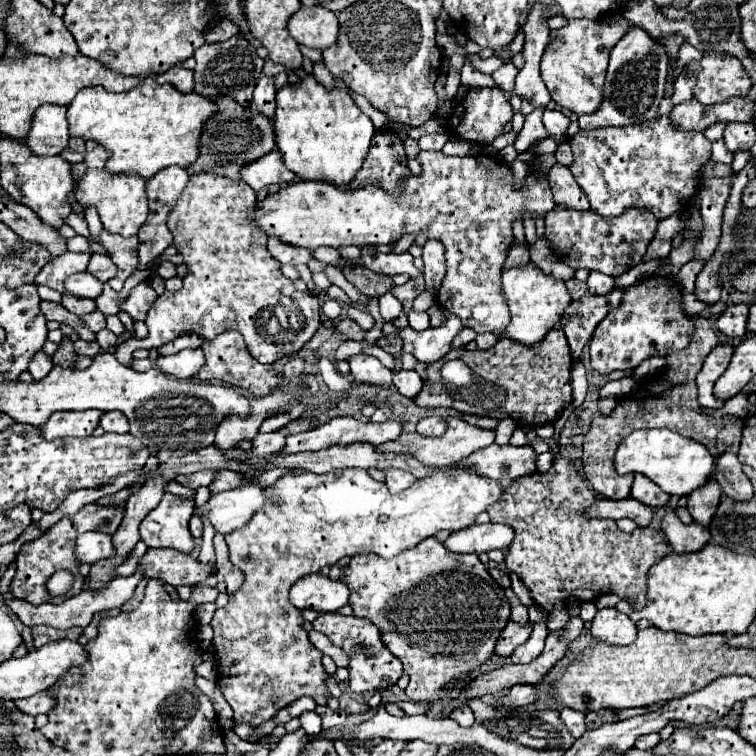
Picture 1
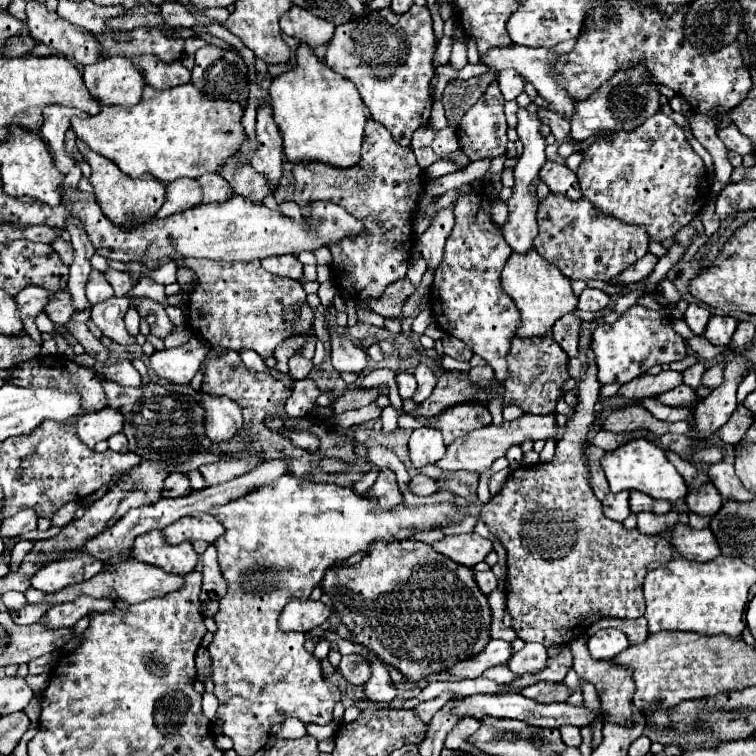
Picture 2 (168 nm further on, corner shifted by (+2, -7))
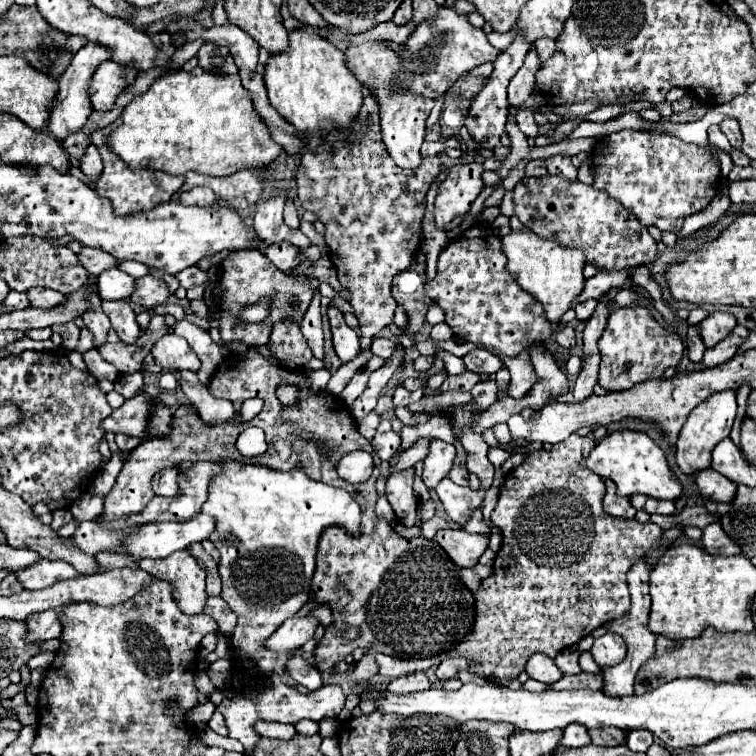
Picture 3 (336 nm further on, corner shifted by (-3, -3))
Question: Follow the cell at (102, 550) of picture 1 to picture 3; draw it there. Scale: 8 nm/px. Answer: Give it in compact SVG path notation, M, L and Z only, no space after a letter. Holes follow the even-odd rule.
M47 559L35 561L29 567L15 573L17 581L25 589L45 589L45 587L53 585L55 581L73 579L75 575L79 575L79 573L73 567L69 567L69 563L65 565L63 561L47 561Z

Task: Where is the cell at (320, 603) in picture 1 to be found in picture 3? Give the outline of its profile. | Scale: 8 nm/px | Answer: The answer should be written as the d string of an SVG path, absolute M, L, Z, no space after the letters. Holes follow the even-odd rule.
M311 615L291 617L265 641L265 647L275 653L289 653L301 649L309 639L313 639L317 625L319 621Z

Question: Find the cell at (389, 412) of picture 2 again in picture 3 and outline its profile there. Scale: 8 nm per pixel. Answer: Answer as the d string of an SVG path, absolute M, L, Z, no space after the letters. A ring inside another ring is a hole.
M387 431L387 433L375 433L375 437L371 439L371 445L373 449L377 451L377 455L387 461L399 447L399 435L393 433L393 431Z

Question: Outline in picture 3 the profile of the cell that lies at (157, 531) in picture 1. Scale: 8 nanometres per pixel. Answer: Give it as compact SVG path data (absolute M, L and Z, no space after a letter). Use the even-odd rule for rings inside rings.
M177 551L165 559L145 559L139 567L155 579L167 581L173 587L173 599L185 615L203 613L205 593L205 569L187 553Z

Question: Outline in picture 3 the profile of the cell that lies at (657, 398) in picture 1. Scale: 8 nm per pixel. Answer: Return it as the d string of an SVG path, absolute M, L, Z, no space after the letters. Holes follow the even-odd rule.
M607 481L605 485L607 485L607 493L605 493L605 497L603 497L603 509L605 509L605 513L611 515L611 517L633 519L637 511L635 511L633 505L629 503L629 499L627 499L627 497L619 497L619 495L615 493L613 483Z

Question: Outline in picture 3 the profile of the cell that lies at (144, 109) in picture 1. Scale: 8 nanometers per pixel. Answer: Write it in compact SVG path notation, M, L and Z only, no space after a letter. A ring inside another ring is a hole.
M201 67L165 75L147 93L135 97L121 117L123 125L111 133L107 147L133 171L141 171L141 161L147 159L151 169L171 175L187 171L233 175L241 169L269 165L283 153L257 115L251 93L241 85L239 75L213 75Z

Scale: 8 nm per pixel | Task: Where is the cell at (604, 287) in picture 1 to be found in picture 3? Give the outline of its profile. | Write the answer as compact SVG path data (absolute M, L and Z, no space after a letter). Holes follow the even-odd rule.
M589 299L589 301L579 303L579 305L575 307L577 319L579 319L579 321L587 321L587 319L591 317L591 313L593 313L593 309L595 309L595 307L597 307L597 301L595 301L595 299Z

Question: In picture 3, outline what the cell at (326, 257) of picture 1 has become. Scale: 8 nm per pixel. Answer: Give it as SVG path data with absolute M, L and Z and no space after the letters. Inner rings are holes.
M279 193L279 195L265 199L259 205L259 211L255 213L257 239L263 239L267 245L273 245L273 243L283 241L283 239L291 239L293 245L303 249L309 245L309 239L299 229L291 229L283 223L285 201L287 201L287 195Z

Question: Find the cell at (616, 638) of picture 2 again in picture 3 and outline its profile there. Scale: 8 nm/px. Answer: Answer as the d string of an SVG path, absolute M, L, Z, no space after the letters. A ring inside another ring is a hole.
M605 633L605 635L597 637L595 643L593 643L593 649L591 649L591 655L593 655L595 663L601 669L603 667L613 667L619 661L623 661L625 653L627 653L627 645L625 645L623 637L617 635L617 633Z

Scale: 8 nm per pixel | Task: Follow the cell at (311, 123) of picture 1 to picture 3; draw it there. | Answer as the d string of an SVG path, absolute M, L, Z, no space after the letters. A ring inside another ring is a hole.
M295 29L289 33L289 47L269 57L269 61L265 63L263 79L265 79L271 105L279 111L283 119L287 119L301 133L329 131L329 127L349 129L351 119L357 115L363 103L363 87L347 67L345 53L339 47L335 47L331 41L323 39L319 33L307 31L307 29Z

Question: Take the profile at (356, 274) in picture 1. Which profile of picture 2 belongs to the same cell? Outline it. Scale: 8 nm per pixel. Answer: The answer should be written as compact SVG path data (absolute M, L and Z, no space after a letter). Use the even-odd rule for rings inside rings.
M400 279L400 281L392 283L392 285L388 285L386 291L382 293L382 297L378 297L378 299L368 299L366 305L368 305L374 313L378 313L378 315L382 315L382 317L398 317L400 311L402 311L404 301L414 293L414 289L416 289L416 287L414 287L408 279Z

